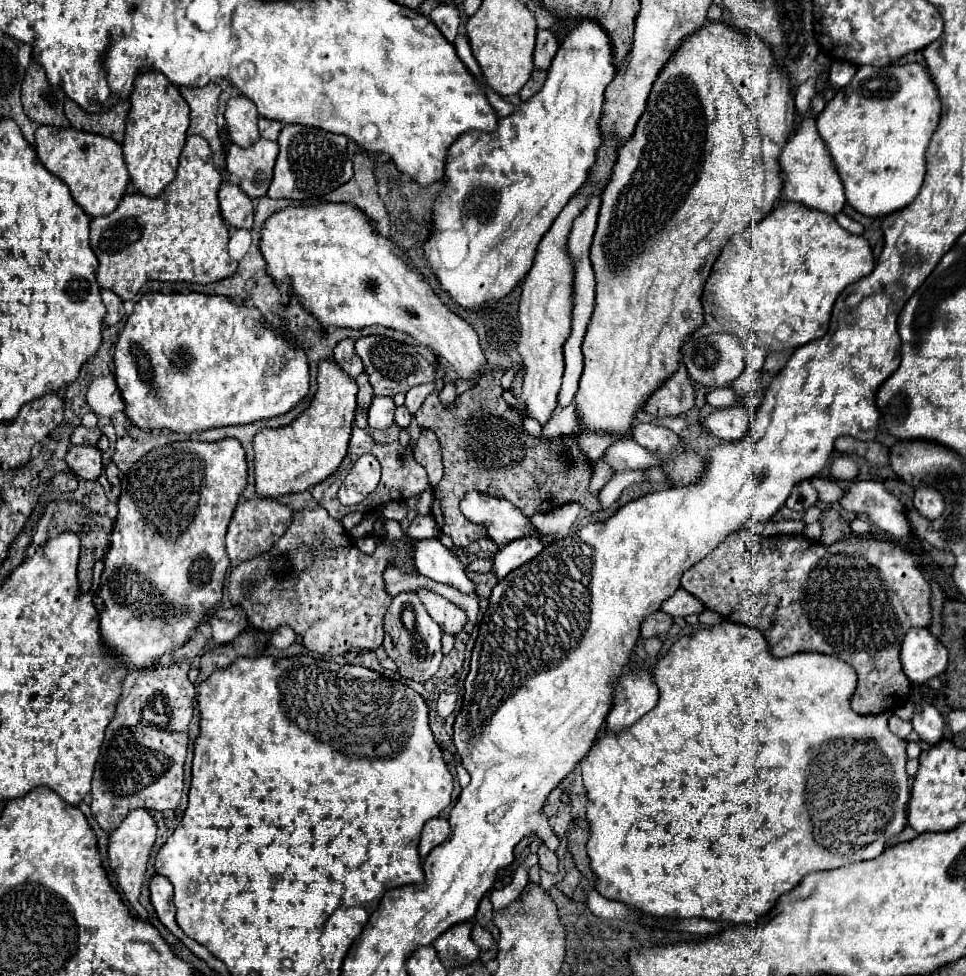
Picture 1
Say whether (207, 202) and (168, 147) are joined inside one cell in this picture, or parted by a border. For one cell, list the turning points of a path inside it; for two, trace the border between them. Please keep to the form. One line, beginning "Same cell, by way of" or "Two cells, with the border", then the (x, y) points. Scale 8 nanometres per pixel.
Two cells, with the border (138, 193), (148, 197), (157, 197), (173, 182), (178, 168), (179, 156), (185, 147), (188, 136)

